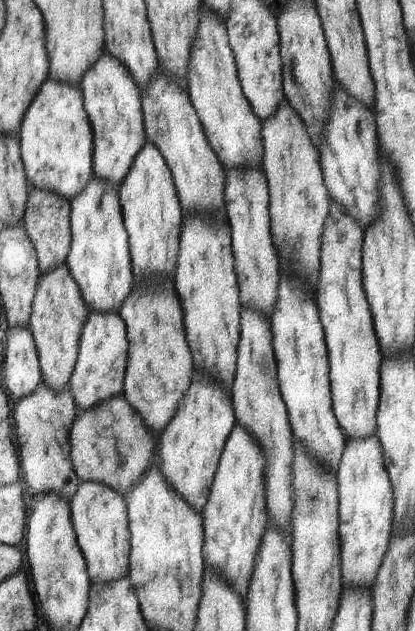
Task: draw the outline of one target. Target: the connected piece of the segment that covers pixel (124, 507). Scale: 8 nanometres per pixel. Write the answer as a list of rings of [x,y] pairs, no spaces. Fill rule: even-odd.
[[[81,481],[71,506],[77,542],[87,561],[92,582],[109,583],[129,576],[132,532],[128,504],[124,498],[103,483]]]

